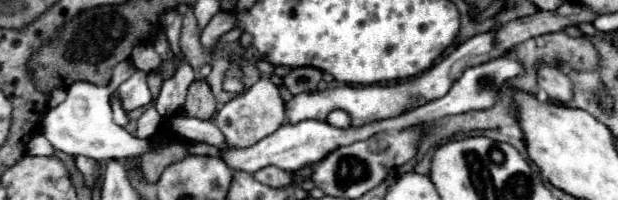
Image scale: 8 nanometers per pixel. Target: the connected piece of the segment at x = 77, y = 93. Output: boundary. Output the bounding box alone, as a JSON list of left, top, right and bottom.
[42,62,156,162]

